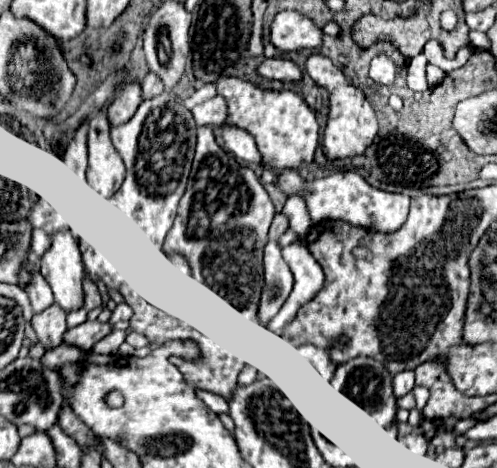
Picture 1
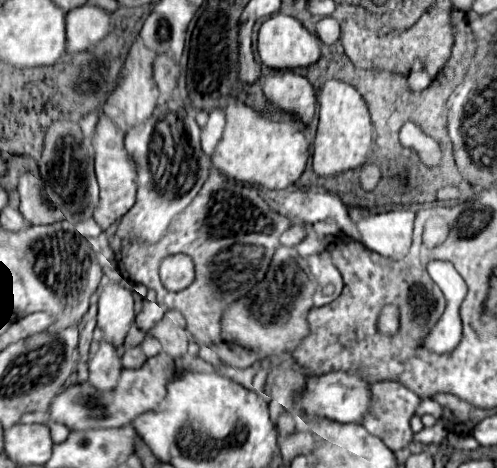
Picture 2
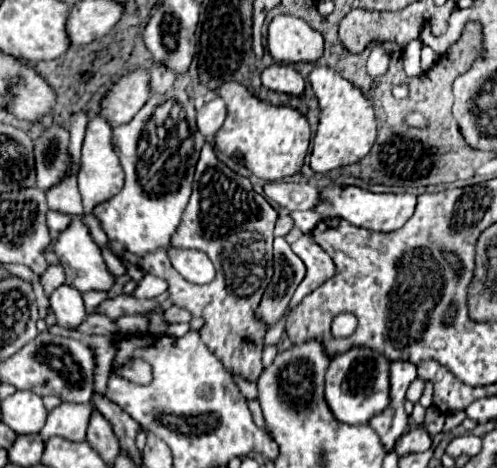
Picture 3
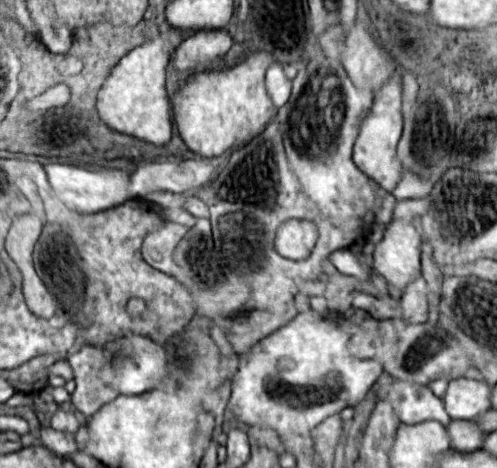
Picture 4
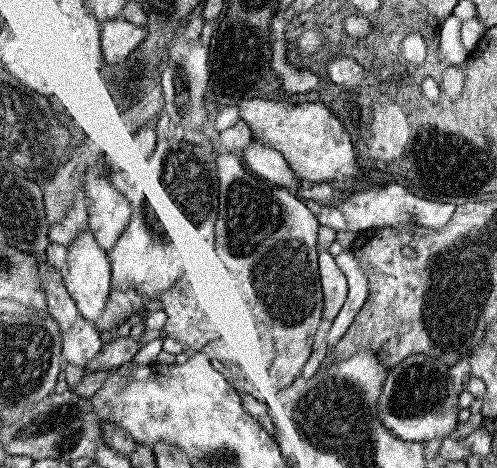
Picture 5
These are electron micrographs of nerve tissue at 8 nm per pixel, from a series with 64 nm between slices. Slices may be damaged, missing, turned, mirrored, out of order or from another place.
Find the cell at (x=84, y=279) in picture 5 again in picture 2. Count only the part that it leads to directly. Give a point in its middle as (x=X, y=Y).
(x=116, y=309)

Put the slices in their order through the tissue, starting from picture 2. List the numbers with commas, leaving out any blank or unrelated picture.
2, 4, 3, 1, 5

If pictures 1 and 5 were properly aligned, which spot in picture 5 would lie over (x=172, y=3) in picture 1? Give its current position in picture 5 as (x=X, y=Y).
(x=187, y=32)

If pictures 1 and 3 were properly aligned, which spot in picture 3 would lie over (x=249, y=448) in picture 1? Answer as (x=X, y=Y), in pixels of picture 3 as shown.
(x=269, y=423)

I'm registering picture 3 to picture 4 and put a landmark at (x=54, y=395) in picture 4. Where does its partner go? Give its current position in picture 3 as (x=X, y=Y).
(x=425, y=416)

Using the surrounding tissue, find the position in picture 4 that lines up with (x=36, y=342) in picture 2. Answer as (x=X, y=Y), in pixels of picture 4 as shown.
(x=485, y=292)

